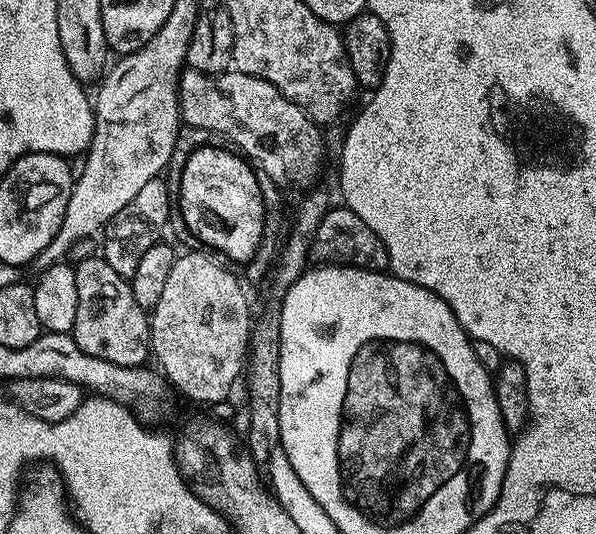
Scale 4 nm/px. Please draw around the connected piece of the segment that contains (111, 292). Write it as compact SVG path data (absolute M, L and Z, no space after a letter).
M93 254L76 264L76 322L74 341L92 354L92 358L104 358L116 366L141 368L151 359L150 317L147 309L136 302L127 277L116 274L101 255Z

